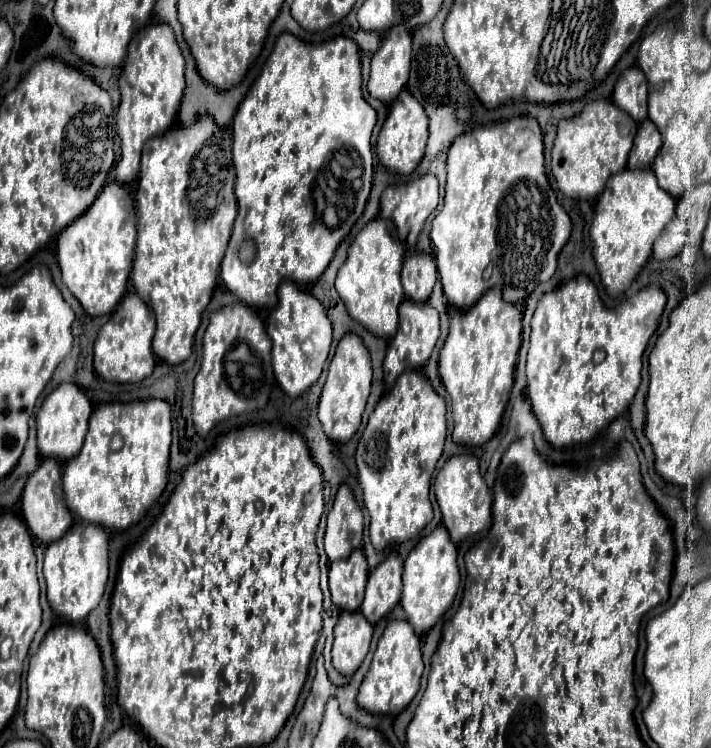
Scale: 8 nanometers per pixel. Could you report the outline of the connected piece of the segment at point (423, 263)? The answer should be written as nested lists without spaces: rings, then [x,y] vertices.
[[[429,253],[409,255],[401,269],[405,297],[411,301],[427,301],[437,281],[437,265]]]

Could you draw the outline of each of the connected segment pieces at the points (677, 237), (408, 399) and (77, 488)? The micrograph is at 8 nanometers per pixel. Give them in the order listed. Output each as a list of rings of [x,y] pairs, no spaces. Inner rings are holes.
[[[673,219],[667,227],[667,233],[663,233],[655,241],[651,259],[655,259],[655,261],[671,259],[683,251],[685,243],[687,243],[687,223],[681,219]]]
[[[405,371],[393,389],[379,399],[375,405],[369,423],[359,439],[355,461],[357,461],[357,479],[363,489],[363,501],[371,517],[371,543],[377,551],[383,551],[389,545],[403,543],[419,535],[425,525],[433,519],[433,507],[429,501],[431,477],[437,467],[437,461],[443,453],[447,435],[447,405],[445,399],[439,397],[427,377],[421,371]]]
[[[149,399],[149,401],[133,401],[133,403],[99,405],[89,419],[89,431],[85,435],[81,453],[63,465],[63,495],[67,507],[79,519],[91,525],[101,525],[107,531],[127,529],[139,523],[167,485],[169,447],[171,447],[171,407],[167,401]],[[113,433],[121,433],[123,437],[121,451],[109,449]]]

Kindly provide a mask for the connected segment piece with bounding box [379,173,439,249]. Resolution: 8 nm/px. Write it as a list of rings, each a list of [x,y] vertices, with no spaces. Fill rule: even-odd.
[[[427,173],[411,183],[397,185],[397,187],[387,187],[381,195],[381,211],[379,217],[389,219],[397,227],[397,235],[403,241],[407,249],[413,249],[417,245],[417,237],[427,221],[427,217],[437,209],[439,205],[439,187],[437,187],[437,177]]]

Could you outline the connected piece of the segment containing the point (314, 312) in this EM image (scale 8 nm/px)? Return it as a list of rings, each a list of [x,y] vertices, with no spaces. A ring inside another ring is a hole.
[[[285,281],[279,287],[277,307],[267,319],[267,333],[273,341],[271,359],[279,385],[291,397],[303,395],[319,379],[331,347],[331,321],[325,315],[323,305],[315,301],[309,291],[303,291],[297,285]]]

